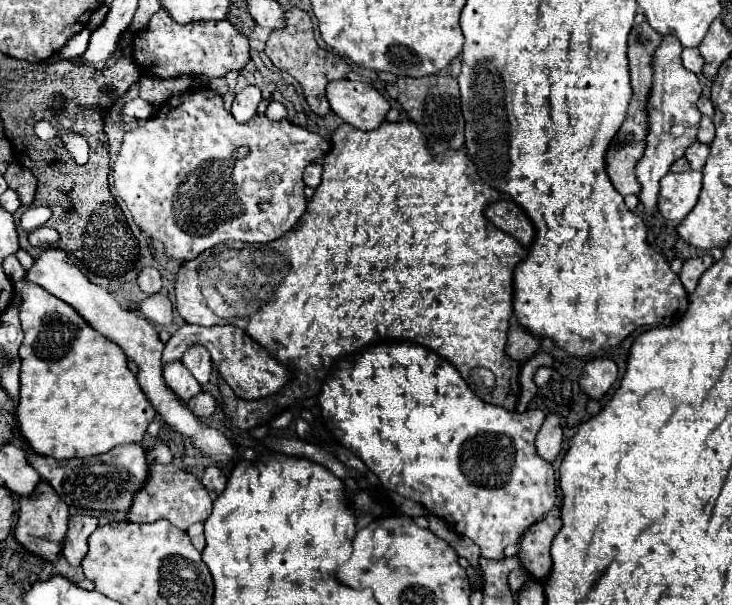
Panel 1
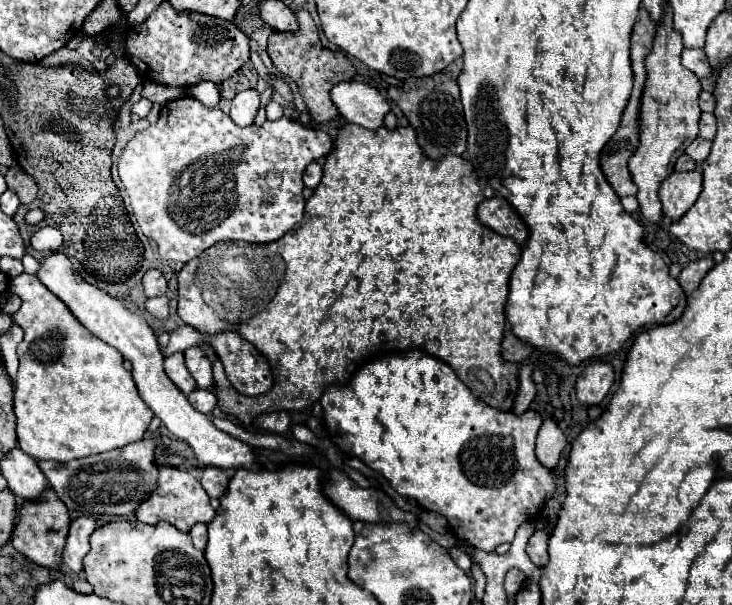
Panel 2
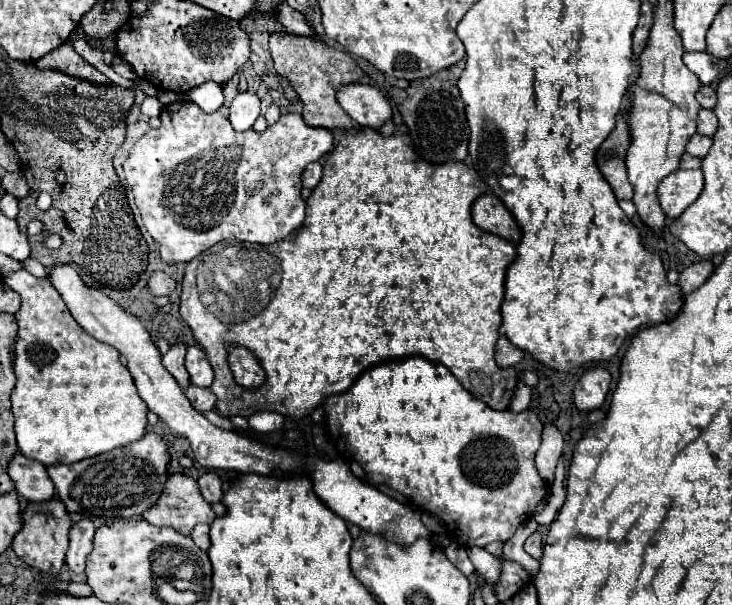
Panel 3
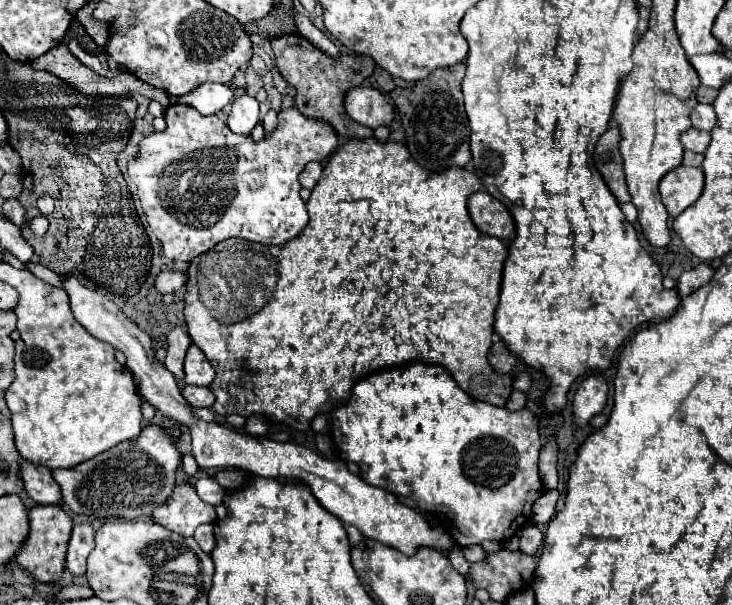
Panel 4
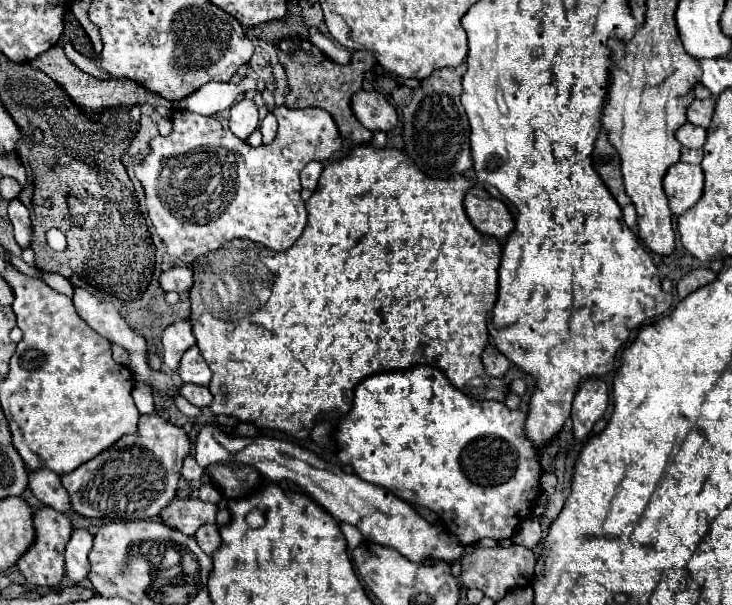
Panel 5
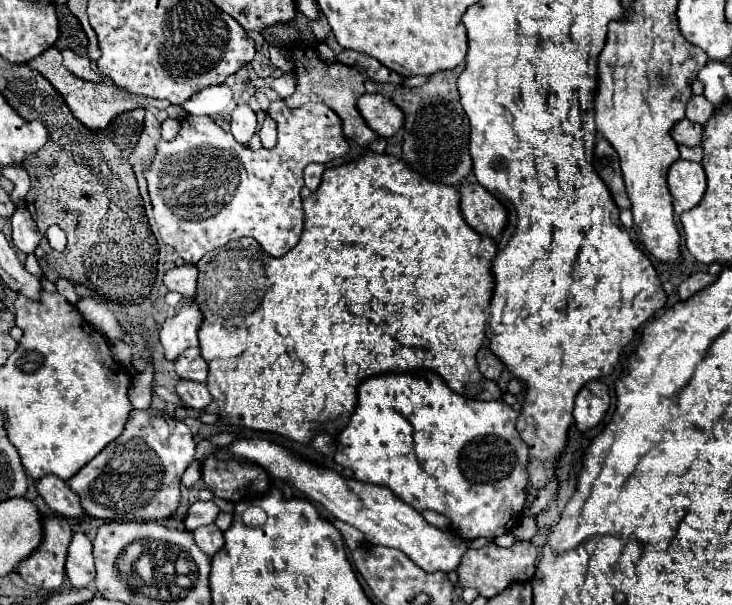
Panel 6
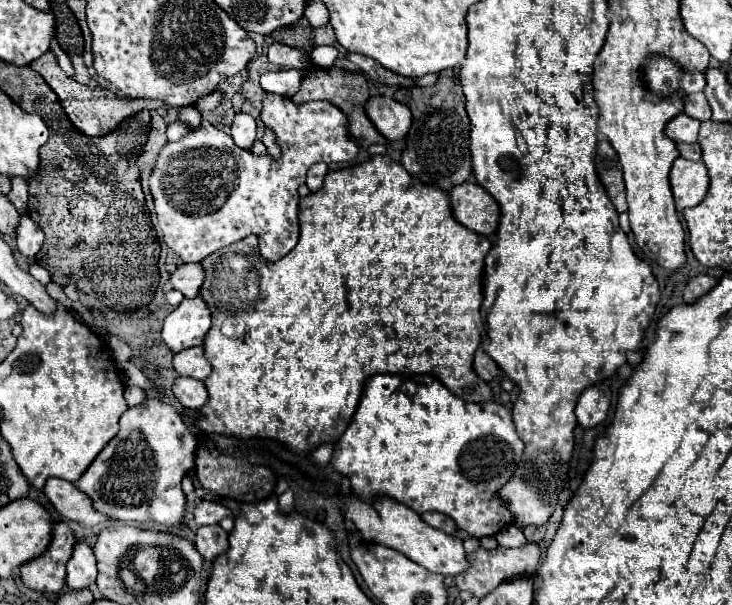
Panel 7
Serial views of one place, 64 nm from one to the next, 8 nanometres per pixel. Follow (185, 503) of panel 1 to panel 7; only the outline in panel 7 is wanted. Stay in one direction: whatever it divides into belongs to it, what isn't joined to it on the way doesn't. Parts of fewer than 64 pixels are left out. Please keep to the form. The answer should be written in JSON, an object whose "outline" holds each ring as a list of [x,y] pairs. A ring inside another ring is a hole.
{"outline":[[[202,500],[196,510],[194,510],[194,516],[196,516],[196,522],[198,526],[204,526],[204,524],[218,524],[220,520],[232,516],[232,512],[218,504],[218,502],[210,502],[210,500]]]}

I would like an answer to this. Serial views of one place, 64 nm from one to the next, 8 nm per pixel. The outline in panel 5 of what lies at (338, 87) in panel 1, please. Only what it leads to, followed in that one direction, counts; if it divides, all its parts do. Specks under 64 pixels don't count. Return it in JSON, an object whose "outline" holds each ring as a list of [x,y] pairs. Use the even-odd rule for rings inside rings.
{"outline":[[[374,90],[356,92],[356,96],[352,98],[352,110],[356,112],[356,118],[372,132],[390,132],[398,124],[396,108]]]}

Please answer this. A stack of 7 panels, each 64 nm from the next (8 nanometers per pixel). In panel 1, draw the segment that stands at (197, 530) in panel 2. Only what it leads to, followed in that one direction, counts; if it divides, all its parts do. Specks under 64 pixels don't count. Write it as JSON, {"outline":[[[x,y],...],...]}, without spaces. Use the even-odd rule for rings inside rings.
{"outline":[[[198,522],[198,524],[192,524],[192,528],[188,528],[188,536],[194,544],[196,550],[202,550],[206,546],[206,540],[204,540],[204,524]]]}

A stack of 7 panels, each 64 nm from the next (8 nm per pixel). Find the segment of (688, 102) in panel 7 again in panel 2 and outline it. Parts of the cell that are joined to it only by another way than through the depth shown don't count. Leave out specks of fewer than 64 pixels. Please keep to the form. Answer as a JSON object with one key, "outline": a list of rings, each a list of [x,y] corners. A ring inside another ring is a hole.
{"outline":[[[702,112],[702,116],[700,116],[700,136],[706,138],[706,140],[712,140],[714,134],[716,134],[716,118],[714,118],[714,114]]]}

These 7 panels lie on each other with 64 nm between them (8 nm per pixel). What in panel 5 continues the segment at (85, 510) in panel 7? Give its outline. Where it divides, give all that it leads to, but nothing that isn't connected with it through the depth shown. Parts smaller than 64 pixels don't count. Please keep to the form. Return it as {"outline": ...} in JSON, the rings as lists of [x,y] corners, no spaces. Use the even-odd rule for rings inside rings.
{"outline":[[[30,472],[28,474],[28,488],[32,490],[32,494],[44,502],[46,506],[66,514],[72,510],[70,506],[70,494],[66,492],[66,488],[60,482],[60,476],[56,472]]]}

